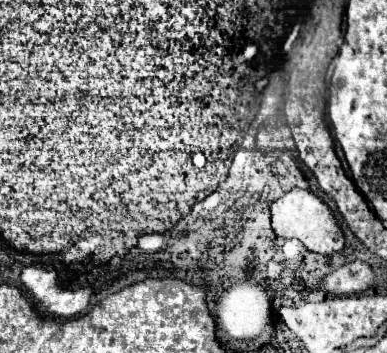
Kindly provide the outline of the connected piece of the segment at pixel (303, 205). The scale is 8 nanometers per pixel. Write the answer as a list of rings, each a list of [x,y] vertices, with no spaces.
[[[290,189],[280,199],[272,201],[272,229],[276,235],[282,237],[294,237],[298,239],[308,251],[330,255],[334,251],[340,251],[344,247],[344,235],[340,225],[336,223],[332,211],[326,207],[322,199],[318,199],[312,191],[306,189]]]

